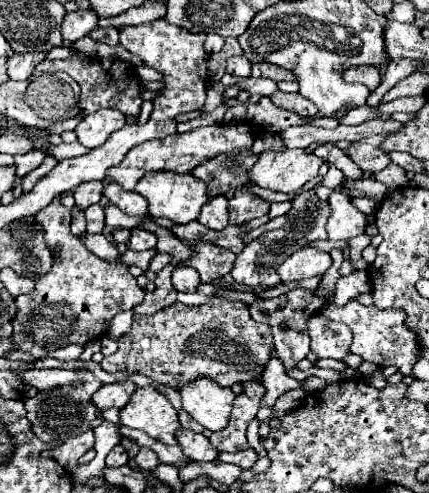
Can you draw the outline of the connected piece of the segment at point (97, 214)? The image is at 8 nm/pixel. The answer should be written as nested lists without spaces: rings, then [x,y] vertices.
[[[93,204],[85,210],[85,220],[87,220],[87,232],[99,234],[105,228],[105,214],[99,204]]]

